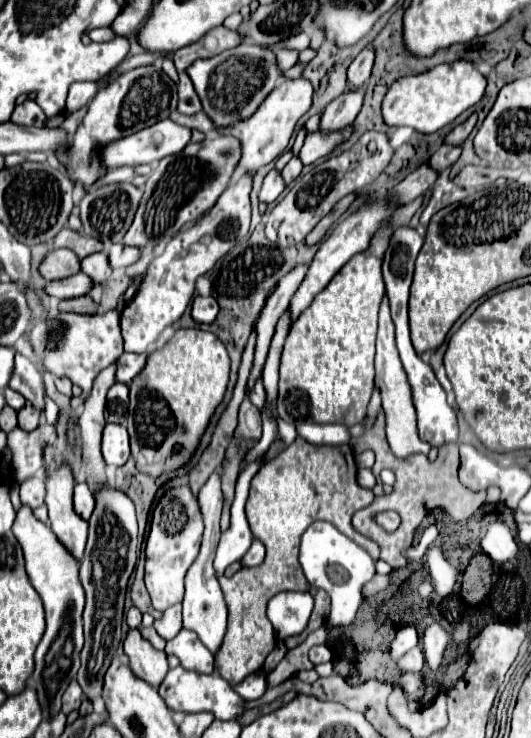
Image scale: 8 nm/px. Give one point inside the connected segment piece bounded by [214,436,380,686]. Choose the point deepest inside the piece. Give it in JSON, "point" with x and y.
{"point":[281,503]}

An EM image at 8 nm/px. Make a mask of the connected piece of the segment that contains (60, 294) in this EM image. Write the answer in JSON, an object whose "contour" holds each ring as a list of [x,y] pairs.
{"contour":[[[78,272],[78,274],[74,274],[74,276],[62,278],[62,280],[46,282],[44,292],[46,292],[48,296],[56,296],[56,298],[60,298],[60,300],[84,296],[84,294],[90,292],[90,290],[88,290],[88,276],[82,276],[82,272]]]}

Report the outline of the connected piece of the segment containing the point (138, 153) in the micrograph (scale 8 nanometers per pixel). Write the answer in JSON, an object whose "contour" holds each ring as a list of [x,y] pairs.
{"contour":[[[170,118],[156,122],[150,128],[144,128],[124,140],[116,140],[118,144],[112,144],[108,148],[104,148],[104,152],[100,152],[100,158],[104,160],[104,164],[108,164],[108,168],[118,168],[118,166],[138,166],[138,164],[154,164],[166,156],[178,154],[184,150],[184,146],[190,142],[192,130],[184,128],[176,122],[172,122]]]}

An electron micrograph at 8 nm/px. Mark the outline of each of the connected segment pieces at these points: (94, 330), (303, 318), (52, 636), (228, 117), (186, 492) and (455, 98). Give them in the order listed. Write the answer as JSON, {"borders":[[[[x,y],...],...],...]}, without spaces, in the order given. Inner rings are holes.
{"borders":[[[[28,292],[28,304],[32,304],[34,312],[30,332],[34,354],[42,360],[42,366],[46,370],[54,372],[56,376],[66,376],[72,380],[72,384],[78,384],[82,394],[71,400],[70,407],[73,410],[80,408],[90,394],[94,378],[112,362],[116,362],[116,358],[124,352],[120,340],[120,312],[108,310],[104,314],[60,314],[58,318],[46,322],[46,316],[34,292]]],[[[422,198],[412,202],[412,208],[404,208],[400,216],[396,216],[396,224],[388,228],[388,232],[380,232],[376,240],[372,240],[372,248],[368,252],[360,252],[344,264],[344,268],[330,280],[330,284],[316,294],[312,304],[292,322],[284,350],[280,360],[280,382],[278,382],[278,416],[290,424],[300,422],[318,422],[318,424],[344,424],[354,426],[366,418],[366,406],[374,388],[374,344],[376,344],[376,316],[380,308],[380,300],[384,296],[384,280],[382,280],[382,256],[386,250],[386,242],[390,232],[400,228],[400,224],[408,224],[414,212],[420,208]]],[[[22,506],[22,510],[16,514],[12,532],[24,550],[26,572],[30,576],[34,590],[42,598],[42,604],[46,610],[46,632],[42,642],[36,648],[36,656],[34,656],[36,668],[30,678],[30,686],[38,694],[42,718],[50,720],[60,712],[60,706],[62,706],[60,698],[80,668],[80,650],[84,644],[84,636],[82,636],[84,588],[78,578],[80,562],[68,556],[68,550],[56,540],[56,534],[50,532],[50,528],[44,522],[36,520],[28,506]]],[[[240,44],[236,48],[224,50],[214,58],[196,60],[188,68],[188,76],[194,82],[206,116],[218,130],[230,128],[240,120],[248,120],[284,78],[276,64],[276,54],[270,48],[258,44]]],[[[176,486],[162,494],[156,502],[150,518],[150,532],[146,538],[146,564],[144,564],[144,584],[152,598],[152,608],[164,612],[166,608],[182,602],[184,596],[184,576],[190,564],[200,552],[200,540],[204,532],[202,512],[190,486]],[[160,524],[178,524],[178,528],[162,528]]],[[[468,60],[440,64],[422,74],[398,78],[384,96],[382,118],[386,126],[410,126],[420,134],[432,134],[474,106],[484,96],[484,90],[486,78]]]]}

